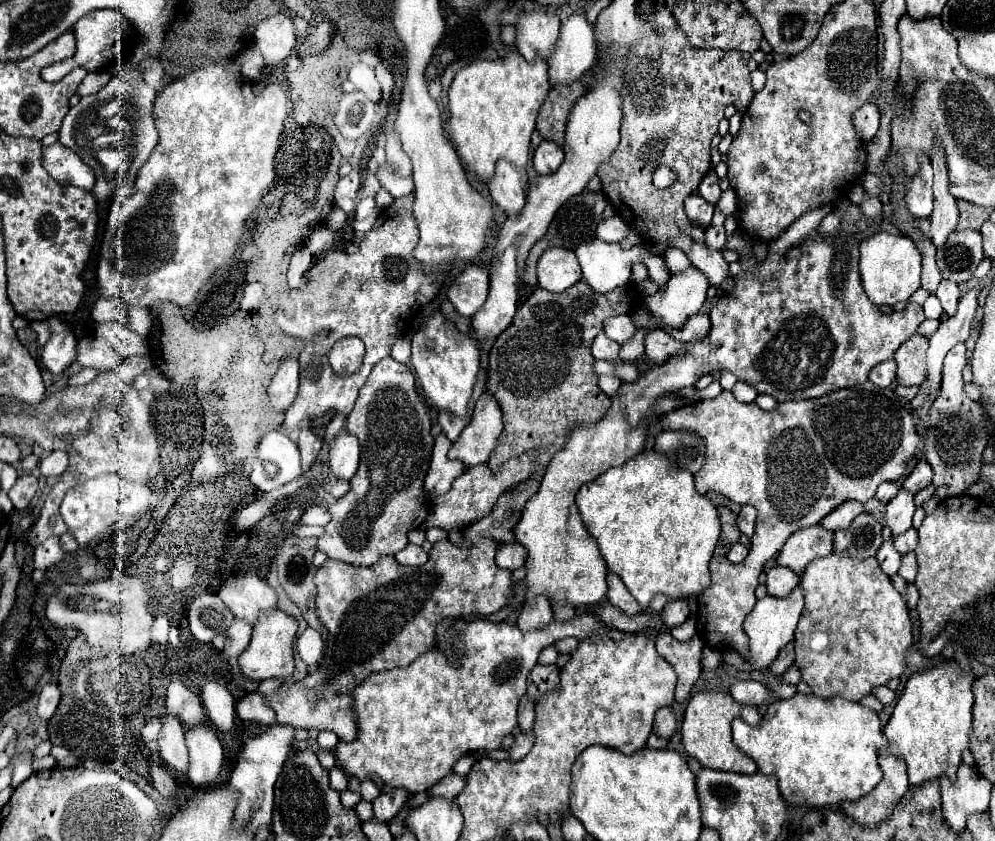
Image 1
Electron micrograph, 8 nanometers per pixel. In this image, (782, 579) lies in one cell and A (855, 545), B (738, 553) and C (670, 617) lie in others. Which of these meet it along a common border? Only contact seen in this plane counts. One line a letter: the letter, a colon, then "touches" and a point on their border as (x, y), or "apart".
A: apart
B: apart
C: apart

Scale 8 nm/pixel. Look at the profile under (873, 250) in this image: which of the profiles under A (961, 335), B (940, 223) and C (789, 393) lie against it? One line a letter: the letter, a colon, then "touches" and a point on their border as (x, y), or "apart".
A: apart
B: apart
C: touches (860, 278)

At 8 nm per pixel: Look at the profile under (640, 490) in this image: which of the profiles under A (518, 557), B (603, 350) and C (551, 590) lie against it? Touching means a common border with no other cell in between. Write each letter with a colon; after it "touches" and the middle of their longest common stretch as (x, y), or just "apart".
A: apart
B: apart
C: touches (580, 513)

